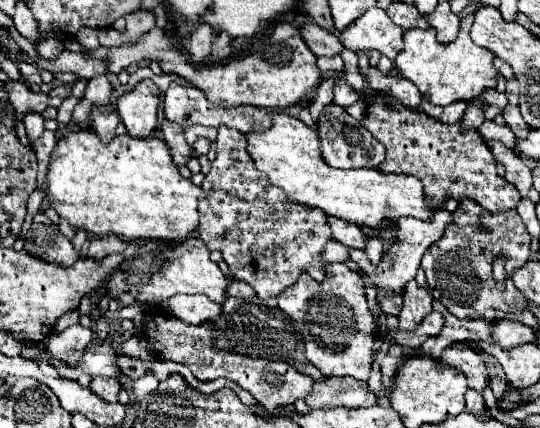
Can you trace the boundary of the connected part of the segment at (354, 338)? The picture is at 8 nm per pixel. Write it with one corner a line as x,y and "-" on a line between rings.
326,263
326,267
328,275
324,281
300,275
294,285
286,287
278,295
278,307
298,323
306,341
306,359
314,363
322,375
350,375
358,381
366,381
370,377
374,343
378,335
374,333
374,315
366,303
362,277
344,263

